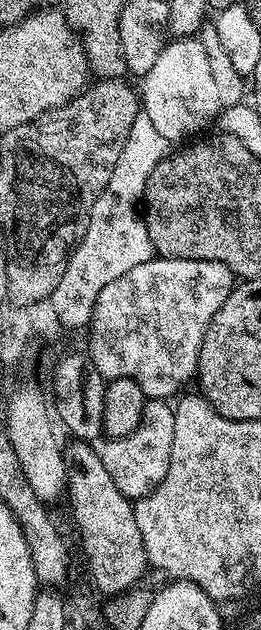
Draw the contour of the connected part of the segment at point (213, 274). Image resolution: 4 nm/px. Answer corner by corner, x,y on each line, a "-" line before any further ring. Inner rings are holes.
155,256
147,260
147,264
139,264
139,268
123,272
123,276
119,276
119,280
111,280
111,284
107,284
107,288
103,288
95,300
93,318
87,327
87,354
93,359
94,368
106,380
135,380
135,384
143,388
146,399
169,400
180,395
186,389
184,386
194,381
199,348
203,344
207,324
211,324
211,316
219,312
223,300
227,300
234,285
235,275
231,268
211,260
179,260

